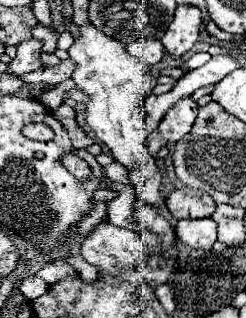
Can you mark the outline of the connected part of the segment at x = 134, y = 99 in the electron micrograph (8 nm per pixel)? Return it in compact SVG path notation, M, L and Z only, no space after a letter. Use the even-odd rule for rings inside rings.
M91 21L87 25L79 25L77 29L79 35L69 49L69 57L77 63L71 79L75 81L77 89L89 97L89 101L85 103L85 123L95 133L95 137L111 149L113 159L123 163L131 171L139 165L139 161L145 161L149 153L147 135L139 133L145 119L141 105L143 97L153 87L153 73L149 67L161 63L165 49L159 41L135 41L123 45L121 41L111 39L97 27L93 27Z

